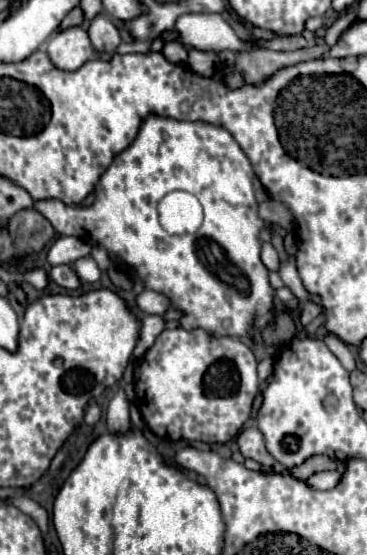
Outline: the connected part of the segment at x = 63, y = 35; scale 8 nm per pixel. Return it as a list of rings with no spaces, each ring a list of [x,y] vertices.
[[[81,26],[57,30],[47,40],[47,54],[61,70],[77,70],[93,58],[93,44]]]

